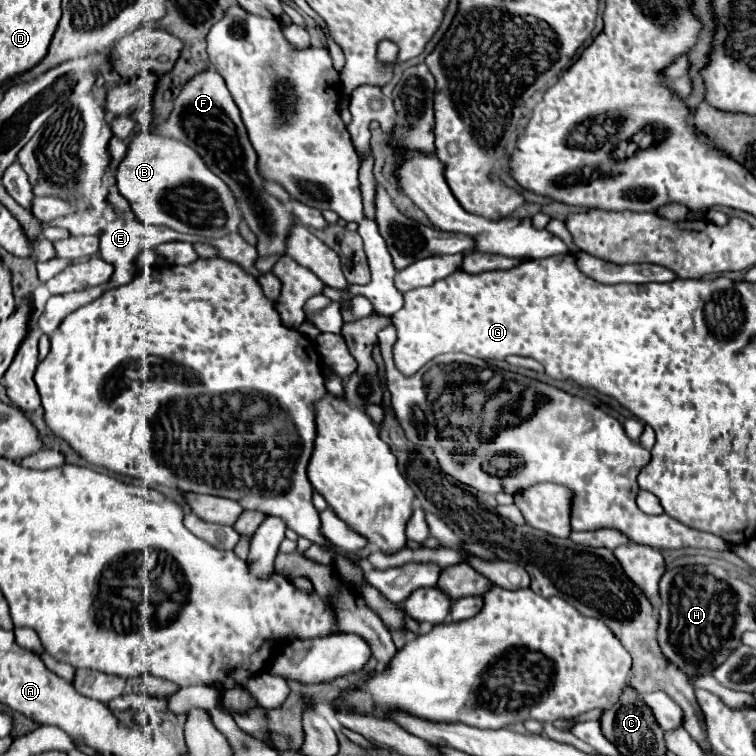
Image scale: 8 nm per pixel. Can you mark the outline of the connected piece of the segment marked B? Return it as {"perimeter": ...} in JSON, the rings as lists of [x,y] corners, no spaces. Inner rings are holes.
{"perimeter":[[[138,134],[134,138],[132,146],[128,146],[126,156],[118,166],[116,188],[128,200],[132,212],[142,224],[166,226],[182,234],[194,234],[214,240],[238,232],[238,224],[242,220],[230,188],[216,174],[208,170],[204,160],[200,160],[198,152],[188,148],[186,144],[180,144],[180,140],[166,138],[160,134]]]}

